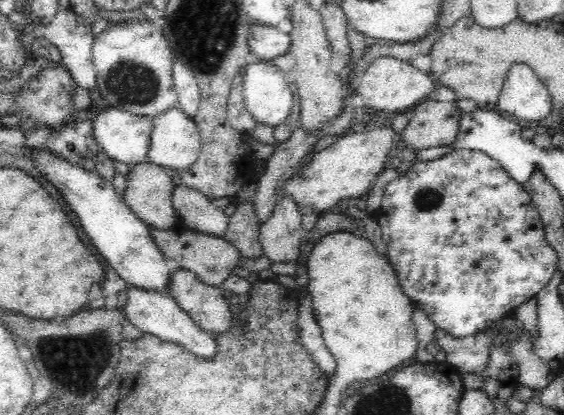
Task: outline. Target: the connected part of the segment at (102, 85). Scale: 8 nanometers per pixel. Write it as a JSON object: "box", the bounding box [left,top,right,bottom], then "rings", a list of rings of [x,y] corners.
{"box":[92,20,177,117],"rings":[[[126,20],[108,26],[94,39],[92,58],[97,88],[109,107],[154,117],[177,106],[177,92],[173,87],[176,58],[158,21]]]}

